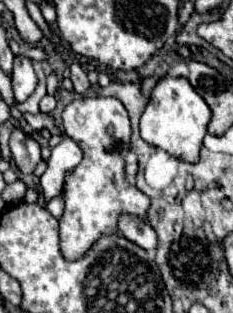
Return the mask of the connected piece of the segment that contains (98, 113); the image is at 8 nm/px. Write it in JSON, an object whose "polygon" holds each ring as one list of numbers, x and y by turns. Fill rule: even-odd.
{"polygon":[[83,97,71,101,63,111,63,127,65,135,71,137,83,151,83,161,71,169,65,177,63,193,65,193,65,213,59,219,59,231,61,231,61,251,67,259,77,259,85,255,85,249,97,241,101,235,117,233,117,215,119,213,135,213,145,217,145,211,149,207,149,197,137,191,137,187,129,185,125,179,125,163,123,155,129,149,129,137,131,137,131,125,129,115,125,113,125,107,115,97],[107,125,113,127,113,133,107,133]]}

